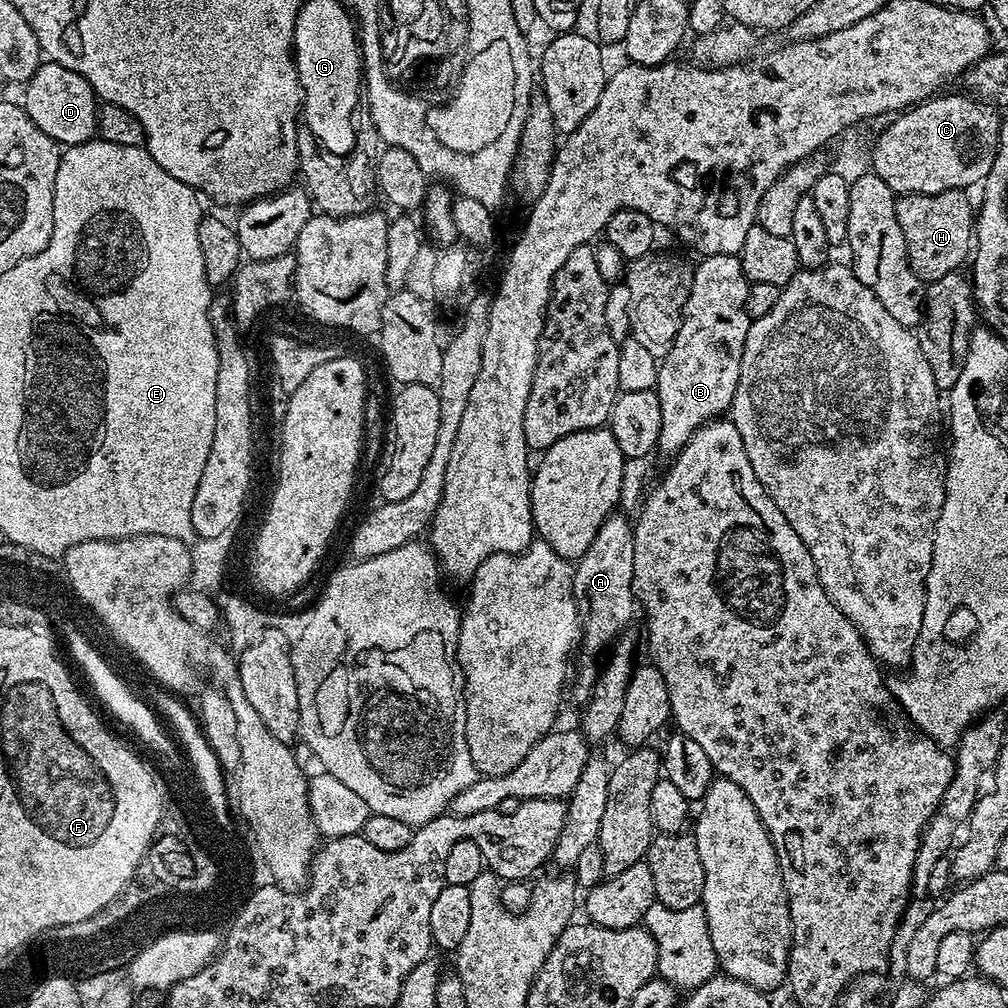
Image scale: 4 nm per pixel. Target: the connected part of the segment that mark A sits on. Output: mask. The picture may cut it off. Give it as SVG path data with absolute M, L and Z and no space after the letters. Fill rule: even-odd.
M613 514L602 522L598 534L594 534L594 542L590 542L590 550L575 561L572 574L576 609L580 611L580 639L578 656L580 665L575 665L574 679L570 684L570 696L580 706L588 703L592 697L592 687L596 685L598 661L616 643L624 628L638 612L636 591L632 589L634 582L634 524L631 519ZM596 659L597 664L596 664ZM576 676L576 681L575 680ZM573 683L573 684L572 684Z

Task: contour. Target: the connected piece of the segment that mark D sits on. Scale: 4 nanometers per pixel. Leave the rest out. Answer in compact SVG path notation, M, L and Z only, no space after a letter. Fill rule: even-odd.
M42 62L38 70L23 85L24 112L46 134L61 146L84 144L97 135L96 109L98 97L96 91L74 70L66 70L66 66L58 66L51 62Z

